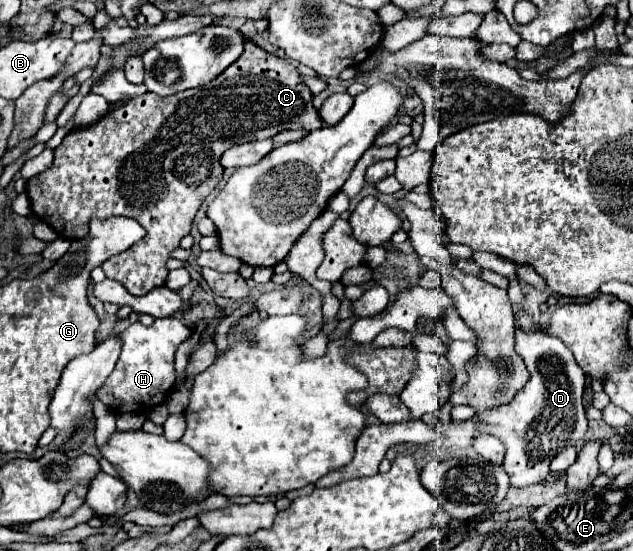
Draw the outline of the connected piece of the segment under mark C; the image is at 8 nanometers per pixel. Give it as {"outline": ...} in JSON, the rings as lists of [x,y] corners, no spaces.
{"outline":[[[248,40],[242,58],[238,58],[234,66],[226,68],[214,82],[166,98],[158,98],[150,92],[134,96],[126,104],[112,108],[94,126],[68,134],[54,150],[54,164],[46,172],[30,178],[26,190],[32,212],[36,212],[42,222],[52,226],[58,236],[68,240],[84,238],[90,232],[90,222],[94,218],[106,220],[110,216],[126,216],[136,220],[146,230],[146,236],[128,250],[108,258],[102,264],[102,270],[108,278],[122,282],[130,294],[144,296],[152,288],[166,284],[166,262],[180,246],[182,236],[190,232],[200,204],[222,180],[224,168],[220,158],[228,148],[242,142],[272,138],[284,130],[304,128],[312,132],[322,126],[324,124],[318,116],[318,110],[312,106],[312,92],[304,84],[300,70],[288,60],[270,54],[256,44],[250,44]]]}

